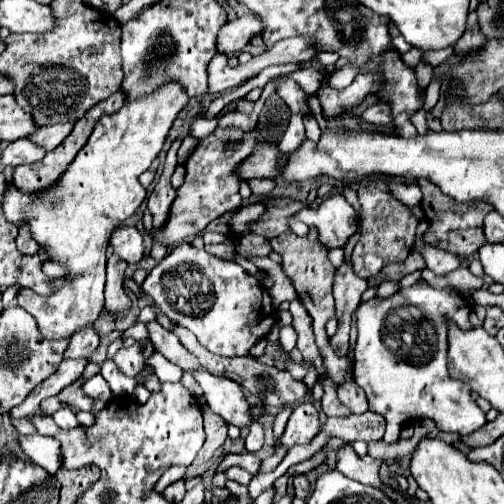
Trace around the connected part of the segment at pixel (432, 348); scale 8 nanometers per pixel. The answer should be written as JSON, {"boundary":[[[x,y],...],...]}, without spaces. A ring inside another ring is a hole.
{"boundary":[[[426,282],[414,284],[410,288],[402,288],[388,298],[372,298],[360,302],[360,306],[356,308],[354,320],[358,330],[358,342],[356,342],[356,356],[354,356],[354,382],[366,392],[370,410],[386,418],[386,432],[382,438],[386,444],[396,442],[400,428],[408,420],[416,420],[416,418],[432,418],[440,426],[440,430],[456,432],[460,436],[472,434],[486,424],[486,414],[470,398],[470,388],[464,382],[450,378],[446,368],[448,342],[446,342],[444,318],[450,318],[460,328],[468,330],[472,328],[468,322],[468,314],[470,314],[470,306],[462,296],[456,296],[450,288],[434,290]]]}

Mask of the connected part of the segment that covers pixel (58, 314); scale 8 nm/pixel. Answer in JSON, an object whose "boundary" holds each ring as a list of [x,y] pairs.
{"boundary":[[[178,84],[162,86],[142,100],[128,102],[114,116],[102,116],[96,122],[92,136],[54,186],[34,194],[20,192],[14,184],[6,188],[2,200],[6,220],[16,228],[26,226],[48,260],[66,266],[70,272],[64,284],[42,302],[34,302],[36,292],[18,292],[18,306],[36,318],[44,338],[70,338],[78,328],[86,328],[86,324],[96,322],[100,316],[104,308],[108,238],[146,198],[138,176],[150,168],[152,160],[162,150],[166,134],[186,102],[188,96]]]}

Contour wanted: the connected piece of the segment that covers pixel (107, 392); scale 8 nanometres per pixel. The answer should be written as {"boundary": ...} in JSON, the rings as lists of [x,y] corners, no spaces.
{"boundary":[[[96,374],[96,376],[92,376],[90,380],[86,380],[86,382],[82,384],[82,390],[84,390],[84,394],[88,394],[90,398],[100,398],[100,400],[104,400],[104,402],[112,400],[112,390],[110,390],[108,382],[102,378],[102,374]]]}

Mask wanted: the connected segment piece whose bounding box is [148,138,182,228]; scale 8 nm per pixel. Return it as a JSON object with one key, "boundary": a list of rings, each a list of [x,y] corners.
{"boundary":[[[176,138],[166,154],[166,160],[164,160],[164,170],[158,178],[158,184],[154,186],[152,194],[148,196],[148,208],[154,216],[154,228],[160,228],[164,222],[166,222],[166,216],[168,216],[168,210],[170,210],[170,204],[174,202],[174,196],[176,196],[176,190],[172,188],[170,184],[170,176],[178,164],[176,160],[176,152],[178,152],[178,146],[180,146],[180,138]]]}

